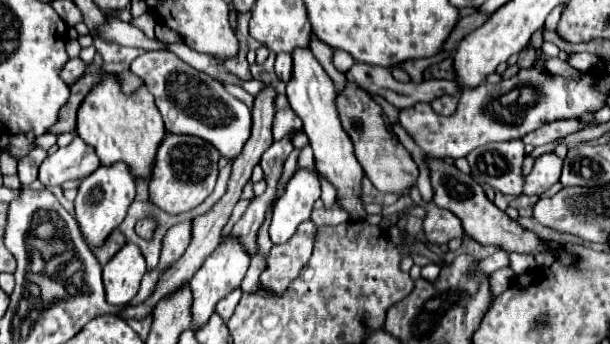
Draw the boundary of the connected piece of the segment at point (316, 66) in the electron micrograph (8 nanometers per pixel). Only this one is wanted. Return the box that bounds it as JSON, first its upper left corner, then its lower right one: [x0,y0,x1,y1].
[286,48,368,220]

